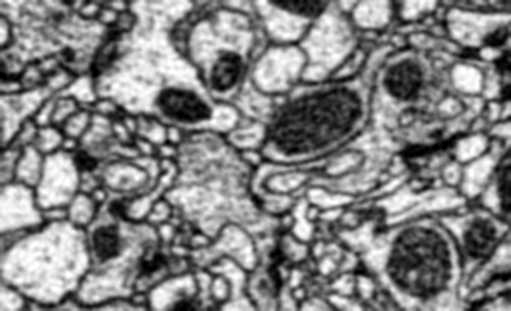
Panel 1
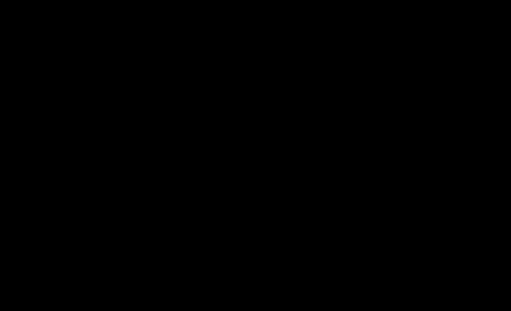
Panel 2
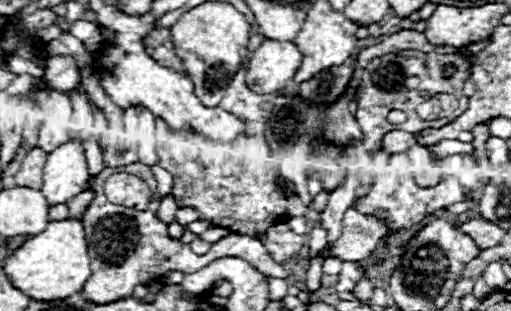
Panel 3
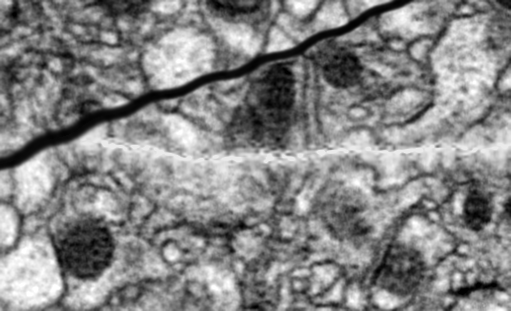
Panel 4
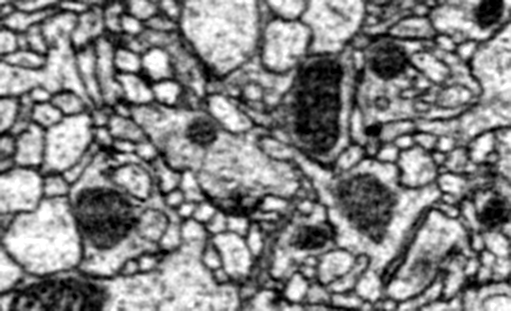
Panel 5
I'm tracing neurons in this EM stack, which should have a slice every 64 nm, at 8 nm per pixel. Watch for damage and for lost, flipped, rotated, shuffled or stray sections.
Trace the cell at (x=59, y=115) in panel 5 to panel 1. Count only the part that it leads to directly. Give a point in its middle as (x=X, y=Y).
(x=48, y=138)

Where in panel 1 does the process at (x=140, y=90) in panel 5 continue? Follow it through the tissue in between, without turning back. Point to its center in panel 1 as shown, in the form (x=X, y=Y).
(x=152, y=130)

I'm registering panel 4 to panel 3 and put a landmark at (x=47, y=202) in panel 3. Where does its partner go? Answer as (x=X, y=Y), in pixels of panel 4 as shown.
(x=16, y=220)

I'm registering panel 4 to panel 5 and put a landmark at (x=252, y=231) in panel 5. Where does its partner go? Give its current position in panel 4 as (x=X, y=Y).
(x=234, y=248)

